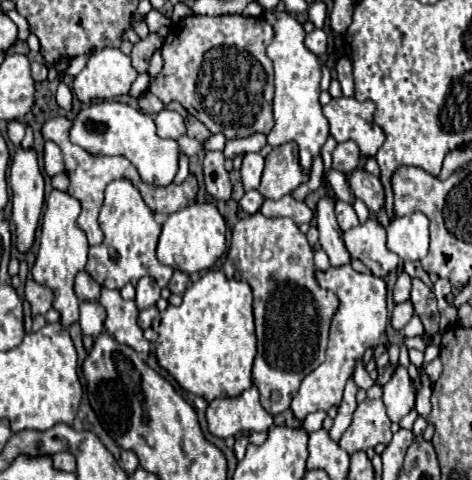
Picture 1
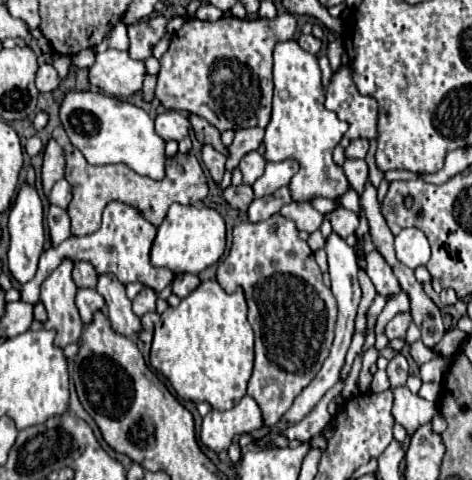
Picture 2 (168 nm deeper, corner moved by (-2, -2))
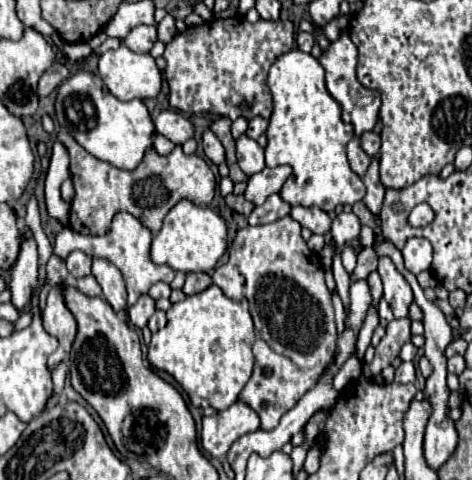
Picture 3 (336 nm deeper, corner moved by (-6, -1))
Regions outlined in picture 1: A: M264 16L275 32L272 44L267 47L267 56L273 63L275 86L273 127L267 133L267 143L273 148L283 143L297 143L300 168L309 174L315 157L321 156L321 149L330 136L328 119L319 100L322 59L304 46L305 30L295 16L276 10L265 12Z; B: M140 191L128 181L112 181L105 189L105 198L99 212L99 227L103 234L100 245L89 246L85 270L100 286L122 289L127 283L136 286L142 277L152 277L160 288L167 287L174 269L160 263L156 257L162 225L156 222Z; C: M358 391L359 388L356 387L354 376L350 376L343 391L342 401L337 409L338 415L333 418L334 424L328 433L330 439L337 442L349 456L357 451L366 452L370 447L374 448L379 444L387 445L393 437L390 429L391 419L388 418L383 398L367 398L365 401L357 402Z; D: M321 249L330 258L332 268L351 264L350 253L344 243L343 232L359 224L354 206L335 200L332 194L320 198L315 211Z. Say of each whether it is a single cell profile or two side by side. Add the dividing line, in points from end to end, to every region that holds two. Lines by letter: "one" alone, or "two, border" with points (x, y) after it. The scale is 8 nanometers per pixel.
A: one
B: one
C: two, border (357, 402), (349, 424), (341, 433), (341, 437), (336, 441)
D: two, border (335, 200), (333, 213), (337, 225), (343, 231)

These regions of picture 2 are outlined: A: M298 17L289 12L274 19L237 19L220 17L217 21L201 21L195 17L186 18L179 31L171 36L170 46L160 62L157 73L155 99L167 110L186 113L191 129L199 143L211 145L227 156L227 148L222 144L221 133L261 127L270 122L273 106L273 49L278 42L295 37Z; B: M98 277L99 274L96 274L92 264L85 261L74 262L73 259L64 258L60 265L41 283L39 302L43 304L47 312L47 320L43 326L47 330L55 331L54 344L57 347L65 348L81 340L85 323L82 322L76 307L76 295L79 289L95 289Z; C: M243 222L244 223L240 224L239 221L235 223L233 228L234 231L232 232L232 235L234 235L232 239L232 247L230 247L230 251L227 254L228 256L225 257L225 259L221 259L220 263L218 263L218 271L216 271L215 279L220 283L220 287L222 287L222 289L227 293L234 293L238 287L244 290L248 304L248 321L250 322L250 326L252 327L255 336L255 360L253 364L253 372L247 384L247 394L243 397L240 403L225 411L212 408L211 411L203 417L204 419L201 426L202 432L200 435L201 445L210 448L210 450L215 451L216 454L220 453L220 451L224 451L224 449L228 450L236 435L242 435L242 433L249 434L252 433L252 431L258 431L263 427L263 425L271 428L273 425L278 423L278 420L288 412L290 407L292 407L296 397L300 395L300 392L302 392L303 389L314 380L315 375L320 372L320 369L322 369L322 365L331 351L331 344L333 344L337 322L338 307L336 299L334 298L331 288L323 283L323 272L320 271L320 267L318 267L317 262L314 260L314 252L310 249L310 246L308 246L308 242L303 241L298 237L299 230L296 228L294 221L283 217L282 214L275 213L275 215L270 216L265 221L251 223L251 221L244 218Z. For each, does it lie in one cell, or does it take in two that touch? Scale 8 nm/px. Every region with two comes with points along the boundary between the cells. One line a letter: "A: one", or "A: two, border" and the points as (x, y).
A: two, border (187, 115), (192, 113), (201, 116), (220, 134)
B: two, border (74, 262), (71, 278), (79, 288)
C: two, border (247, 394), (259, 406), (265, 424)

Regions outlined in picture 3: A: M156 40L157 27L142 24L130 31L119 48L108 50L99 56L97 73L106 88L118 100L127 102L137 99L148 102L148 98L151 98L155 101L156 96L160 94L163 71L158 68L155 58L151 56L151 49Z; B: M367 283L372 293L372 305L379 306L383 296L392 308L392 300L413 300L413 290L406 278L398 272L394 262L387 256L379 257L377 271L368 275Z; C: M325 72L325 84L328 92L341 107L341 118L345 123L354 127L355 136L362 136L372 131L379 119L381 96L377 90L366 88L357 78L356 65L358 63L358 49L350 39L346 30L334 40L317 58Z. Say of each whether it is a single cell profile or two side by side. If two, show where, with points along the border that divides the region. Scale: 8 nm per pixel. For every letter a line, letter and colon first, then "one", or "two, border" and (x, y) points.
A: two, border (123, 44), (136, 52), (150, 53)
B: two, border (377, 270), (382, 282), (383, 295)
C: one

